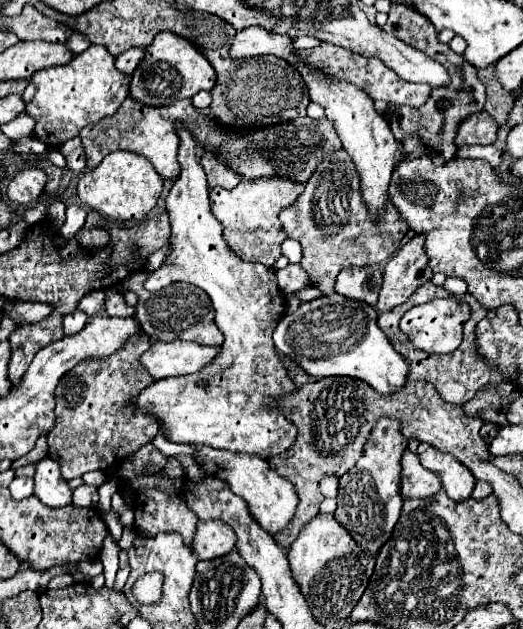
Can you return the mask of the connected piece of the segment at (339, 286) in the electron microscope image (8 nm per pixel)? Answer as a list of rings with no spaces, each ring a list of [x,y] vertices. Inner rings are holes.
[[[349,267],[337,275],[335,291],[369,305],[377,303],[383,285],[383,275],[379,267]]]

